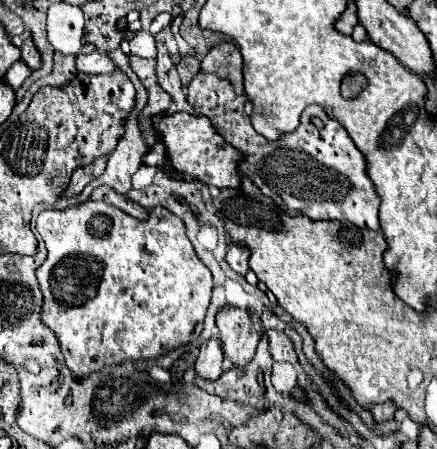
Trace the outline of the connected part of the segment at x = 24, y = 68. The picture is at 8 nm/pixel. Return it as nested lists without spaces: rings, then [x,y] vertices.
[[[17,60],[5,74],[5,82],[11,84],[15,90],[33,74],[33,70],[23,62],[23,60]]]

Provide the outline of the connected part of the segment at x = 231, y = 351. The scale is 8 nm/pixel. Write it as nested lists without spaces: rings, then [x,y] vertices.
[[[223,306],[217,312],[217,328],[221,334],[225,358],[229,358],[233,366],[247,366],[259,342],[259,332],[251,322],[249,312],[233,306]]]

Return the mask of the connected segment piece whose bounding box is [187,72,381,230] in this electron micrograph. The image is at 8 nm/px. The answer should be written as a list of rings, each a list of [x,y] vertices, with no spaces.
[[[199,72],[189,82],[189,104],[197,114],[207,116],[217,132],[239,152],[245,160],[239,162],[239,170],[253,184],[273,198],[279,208],[285,212],[301,212],[311,220],[347,220],[359,228],[379,228],[379,204],[381,198],[375,190],[375,184],[367,176],[367,164],[361,150],[349,140],[349,134],[337,120],[329,118],[325,110],[318,105],[308,106],[301,115],[300,125],[285,138],[271,142],[265,136],[253,132],[249,116],[245,114],[245,96],[237,96],[229,80],[223,80],[211,72]]]

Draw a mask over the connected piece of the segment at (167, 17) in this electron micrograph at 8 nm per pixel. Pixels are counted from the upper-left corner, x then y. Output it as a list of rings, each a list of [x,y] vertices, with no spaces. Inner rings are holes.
[[[164,12],[159,14],[153,19],[151,22],[151,26],[149,28],[150,33],[155,36],[158,34],[163,28],[169,26],[172,23],[172,16],[168,12]]]

